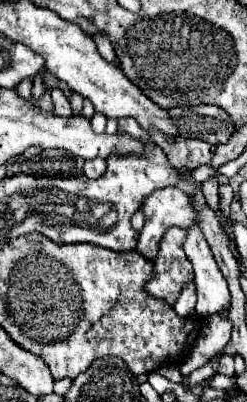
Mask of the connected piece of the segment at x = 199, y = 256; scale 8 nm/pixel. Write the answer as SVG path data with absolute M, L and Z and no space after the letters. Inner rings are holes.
M197 224L187 228L187 238L183 244L187 258L193 264L195 282L197 282L197 314L211 316L223 308L229 308L229 290L227 280L223 278L213 252Z

